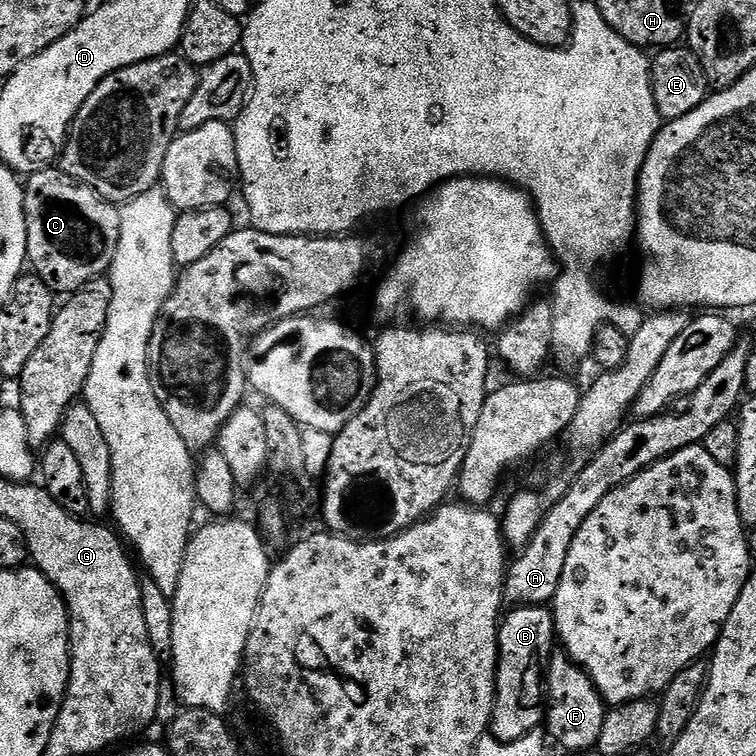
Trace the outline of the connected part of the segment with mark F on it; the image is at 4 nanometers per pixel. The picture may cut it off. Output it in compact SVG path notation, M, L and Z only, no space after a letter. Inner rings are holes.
M556 654L546 664L546 732L568 752L595 749L606 705L591 678L567 655ZM560 655L560 656L559 656ZM548 724L548 728L547 728ZM552 735L552 736L551 736Z

